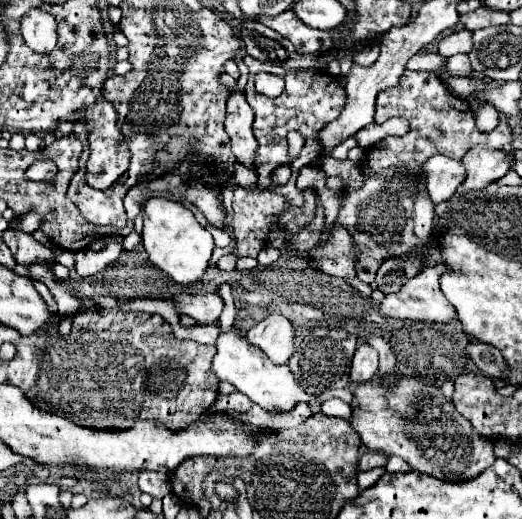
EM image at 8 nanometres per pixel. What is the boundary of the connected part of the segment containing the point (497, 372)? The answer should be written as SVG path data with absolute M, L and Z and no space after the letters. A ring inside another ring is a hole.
M474 342L474 344L466 346L466 352L472 358L472 362L480 368L482 374L486 374L490 378L502 378L506 374L506 362L494 346Z

